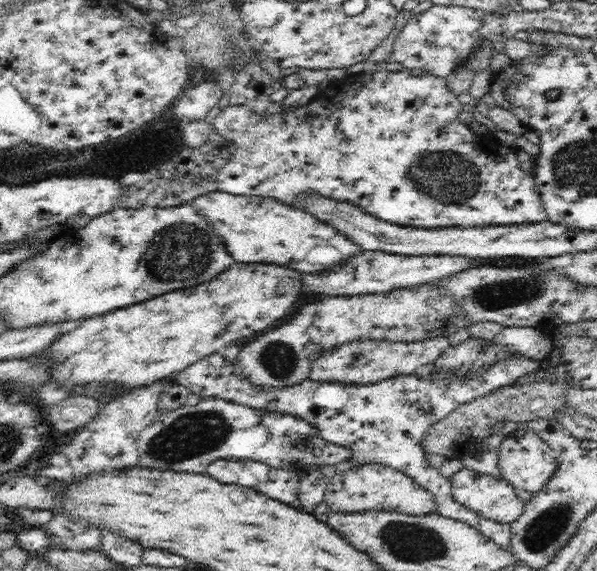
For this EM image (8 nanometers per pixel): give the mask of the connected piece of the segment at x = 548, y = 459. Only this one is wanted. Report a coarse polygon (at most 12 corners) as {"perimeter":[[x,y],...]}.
{"perimeter":[[515,431],[497,442],[497,474],[537,494],[558,466],[535,434]]}

